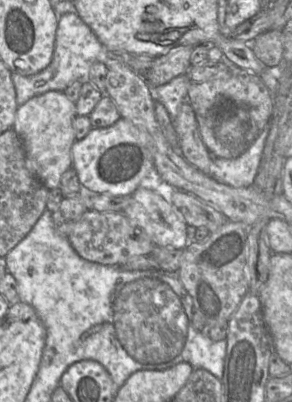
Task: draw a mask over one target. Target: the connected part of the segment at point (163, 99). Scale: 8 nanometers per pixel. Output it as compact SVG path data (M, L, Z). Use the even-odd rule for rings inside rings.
M183 74L164 85L150 87L153 100L164 105L170 116L172 126L180 106L184 101L188 100L188 89L192 83L187 74Z

